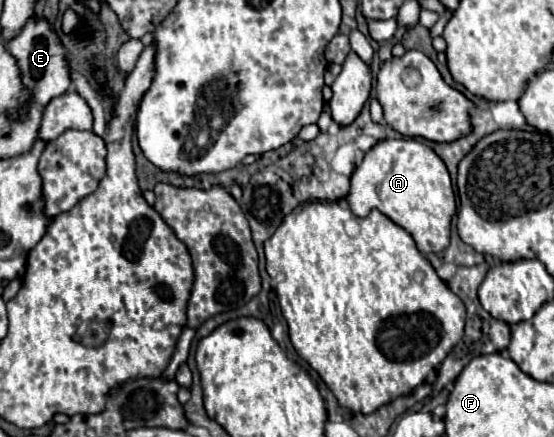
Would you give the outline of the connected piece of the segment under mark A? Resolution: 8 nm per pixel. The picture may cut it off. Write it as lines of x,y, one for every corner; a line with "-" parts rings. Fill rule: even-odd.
398,138
398,140
382,140
374,148
370,148
362,160
362,164
354,170
350,178
350,192
348,204
356,216
366,216
372,208
378,208
386,214
392,222
402,226
414,240
422,254
442,252
450,242
450,222
456,212
456,198
450,182
450,174
446,170
444,160
432,152
430,146
412,138

